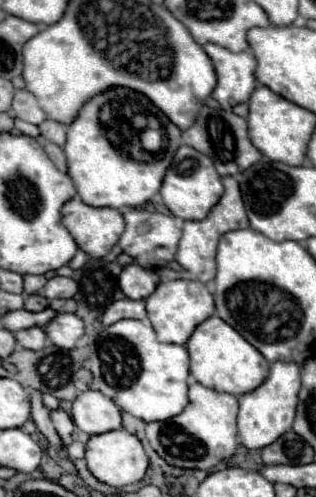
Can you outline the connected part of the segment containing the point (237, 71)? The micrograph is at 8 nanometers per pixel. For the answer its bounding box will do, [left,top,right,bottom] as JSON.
[203,44,257,110]

